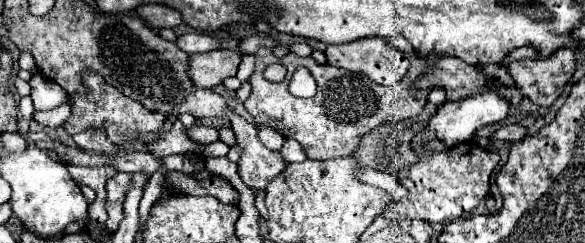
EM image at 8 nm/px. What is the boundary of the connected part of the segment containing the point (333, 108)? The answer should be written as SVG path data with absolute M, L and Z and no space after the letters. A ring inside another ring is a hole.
M266 46L258 48L256 68L250 76L252 94L244 102L246 110L254 116L258 126L270 126L278 130L286 138L294 138L304 148L310 160L334 160L340 156L350 156L358 146L358 138L368 130L382 126L388 120L404 120L418 116L416 98L402 98L402 86L380 86L366 78L364 74L350 72L344 68L336 68L330 64L316 64L312 56L300 58L296 54L286 54L280 62L288 68L288 76L284 82L274 84L260 76L260 68L274 64L274 52ZM298 66L306 66L318 82L318 92L312 98L296 98L288 92L288 82L292 78L292 70Z

